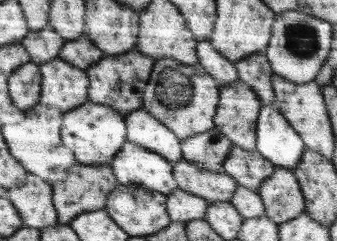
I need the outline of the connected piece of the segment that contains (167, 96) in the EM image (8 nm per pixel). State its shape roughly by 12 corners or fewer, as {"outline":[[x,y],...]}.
{"outline":[[158,59],[144,108],[182,141],[214,130],[220,81]]}

